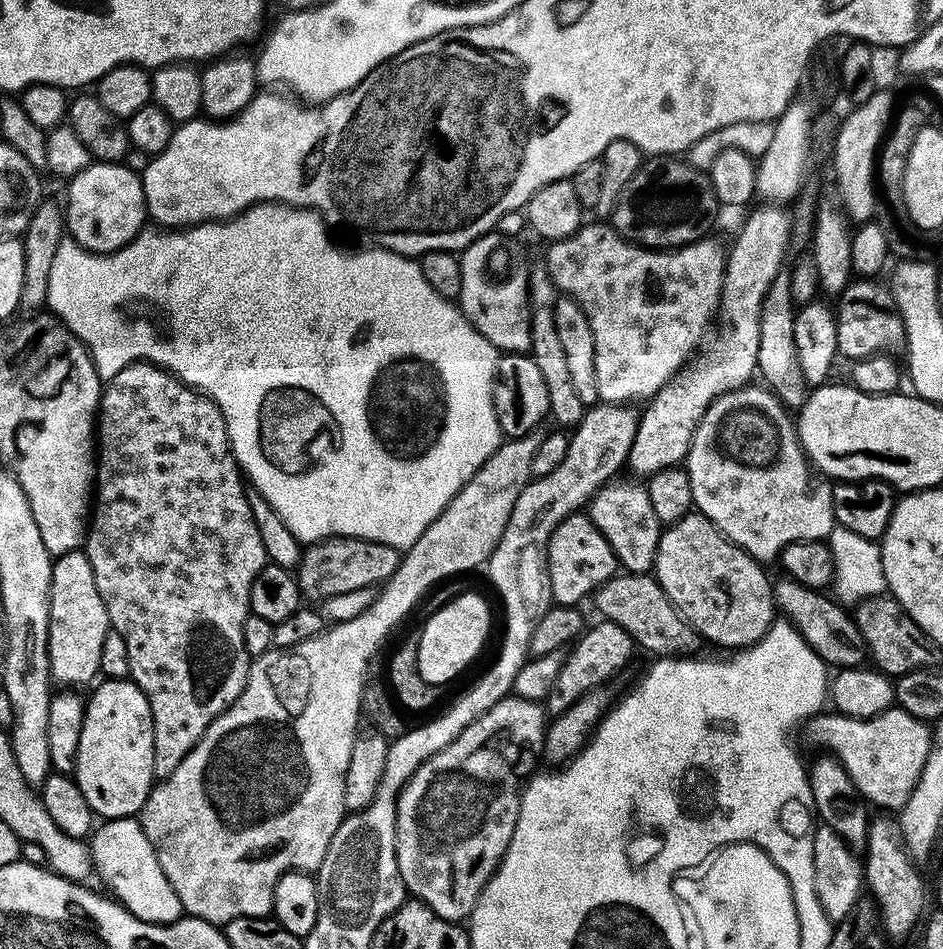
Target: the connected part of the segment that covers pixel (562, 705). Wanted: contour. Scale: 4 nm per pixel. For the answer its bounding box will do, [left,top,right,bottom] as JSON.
[546,619,634,717]

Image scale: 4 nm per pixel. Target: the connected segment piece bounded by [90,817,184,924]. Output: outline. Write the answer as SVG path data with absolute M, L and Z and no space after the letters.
M124 817L122 819L109 820L101 823L95 829L90 840L91 856L93 858L93 867L97 875L108 884L114 892L115 899L124 905L124 907L135 914L142 921L148 921L151 924L172 924L174 921L183 917L184 911L178 896L173 887L170 886L169 879L162 873L161 864L158 862L157 854L153 850L146 834L141 830L140 823L133 817Z

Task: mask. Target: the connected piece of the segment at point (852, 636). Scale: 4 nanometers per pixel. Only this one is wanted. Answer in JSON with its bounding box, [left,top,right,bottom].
[773,576,867,670]

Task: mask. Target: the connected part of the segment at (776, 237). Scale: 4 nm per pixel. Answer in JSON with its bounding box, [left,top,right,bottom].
[627,203,792,478]

